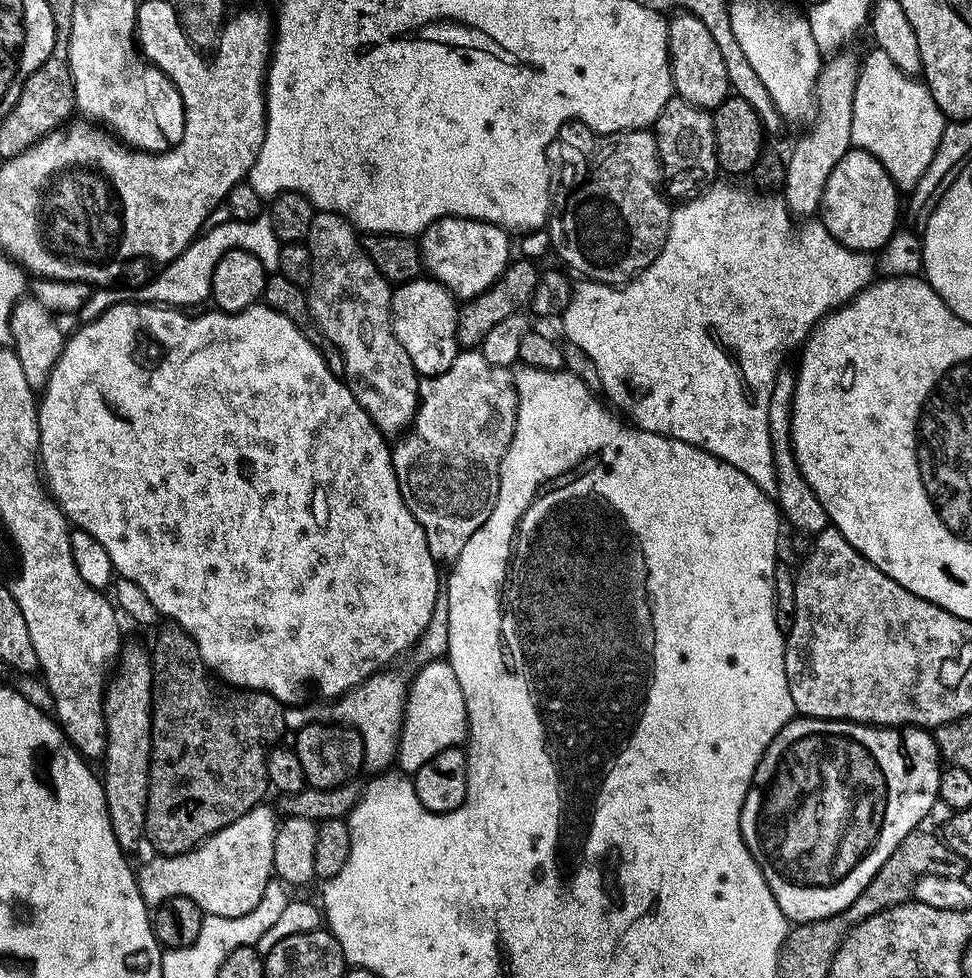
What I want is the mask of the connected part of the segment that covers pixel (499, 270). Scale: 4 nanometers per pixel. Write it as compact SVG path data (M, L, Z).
M444 216L423 232L418 243L427 275L445 284L453 296L465 301L485 292L506 271L510 263L508 239L509 233L496 224Z

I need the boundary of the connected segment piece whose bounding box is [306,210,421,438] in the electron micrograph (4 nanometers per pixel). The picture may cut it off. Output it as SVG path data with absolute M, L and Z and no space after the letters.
M320 210L313 215L306 237L312 255L312 283L306 288L308 305L326 338L342 354L343 379L354 398L385 437L392 438L416 418L421 379L392 329L393 285L374 266L356 235L354 225L337 212Z

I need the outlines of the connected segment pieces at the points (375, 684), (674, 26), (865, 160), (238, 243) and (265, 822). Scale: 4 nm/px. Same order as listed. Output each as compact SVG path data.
M396 670L376 673L365 684L360 684L350 692L344 693L335 701L332 712L337 721L356 728L362 738L365 765L372 770L384 770L397 759L397 744L400 726L403 722L404 704L408 696L409 681Z
M683 10L674 15L668 23L668 58L673 91L680 100L704 111L712 111L728 98L731 91L726 64L710 30L706 29L701 19Z
M853 147L842 158L842 162L834 166L821 207L824 229L837 242L856 252L876 254L896 232L896 215L899 217L902 212L902 196L890 174L886 174L882 162L878 162L878 158L870 153Z
M261 214L252 220L228 218L225 221L222 224L213 223L207 230L201 231L192 244L186 246L182 254L178 254L178 258L163 265L162 270L157 271L160 273L139 290L137 299L145 304L179 308L190 308L192 304L204 300L206 302L211 297L212 279L218 262L224 254L235 248L241 248L257 256L269 272L279 271L283 243L274 234L273 223L266 214Z
M261 802L251 808L242 818L238 818L230 826L218 830L214 835L197 844L188 852L177 856L153 855L153 860L145 862L136 872L136 884L144 903L149 906L159 906L176 896L193 899L204 914L210 916L225 916L238 918L242 914L250 914L258 906L266 886L274 878L274 836L278 823L278 813L275 807Z

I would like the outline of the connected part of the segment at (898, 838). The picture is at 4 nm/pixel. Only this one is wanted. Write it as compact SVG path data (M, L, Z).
M794 718L770 742L770 746L762 754L756 767L746 798L742 802L740 829L742 838L766 882L770 886L770 894L774 894L774 902L778 902L778 910L784 917L796 924L805 924L811 920L821 920L831 916L839 916L866 890L866 886L878 874L882 862L894 854L894 850L910 833L921 827L923 820L929 819L934 802L938 799L939 778L942 771L942 757L936 748L936 738L931 731L915 726L873 726L870 724L854 724L850 720L813 720L811 718Z

